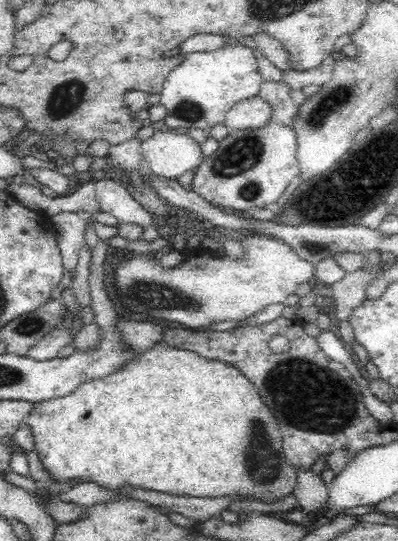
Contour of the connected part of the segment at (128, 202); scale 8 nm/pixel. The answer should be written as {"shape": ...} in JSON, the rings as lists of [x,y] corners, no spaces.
{"shape":[[[103,178],[93,181],[92,185],[102,212],[112,214],[119,222],[142,225],[144,240],[151,242],[153,246],[159,242],[158,230],[153,222],[154,215],[131,195],[124,184]]]}

